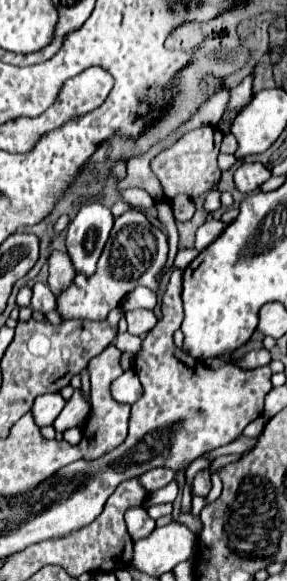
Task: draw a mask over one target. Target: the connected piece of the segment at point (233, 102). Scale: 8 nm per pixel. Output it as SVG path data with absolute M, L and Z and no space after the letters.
M251 72L239 86L233 88L233 92L231 92L231 100L229 100L225 112L235 110L235 108L241 108L241 106L245 106L245 104L249 102L249 94L251 94L251 86L253 86L253 76L255 76L255 72Z

